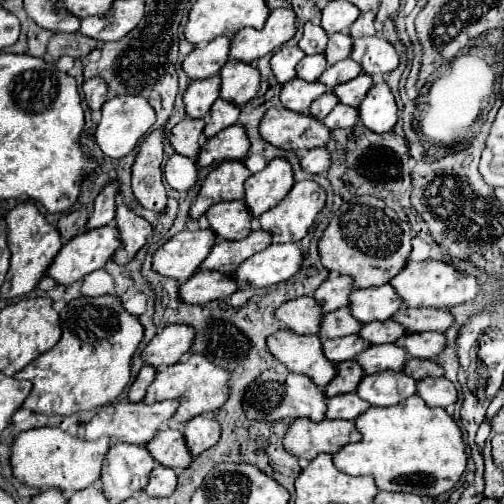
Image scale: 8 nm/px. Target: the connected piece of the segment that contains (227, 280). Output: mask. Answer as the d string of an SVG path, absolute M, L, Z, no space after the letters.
M198 271L188 283L180 285L180 299L184 303L208 303L216 299L230 297L238 289L232 275L222 275L222 271Z

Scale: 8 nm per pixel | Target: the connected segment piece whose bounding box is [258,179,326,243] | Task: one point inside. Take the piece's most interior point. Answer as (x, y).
(290, 220)

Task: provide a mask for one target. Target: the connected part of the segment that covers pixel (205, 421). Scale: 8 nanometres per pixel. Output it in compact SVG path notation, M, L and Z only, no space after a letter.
M200 415L200 417L194 417L188 421L184 437L186 437L190 453L196 457L202 451L206 451L208 447L216 445L220 439L220 433L222 433L222 427L216 419Z

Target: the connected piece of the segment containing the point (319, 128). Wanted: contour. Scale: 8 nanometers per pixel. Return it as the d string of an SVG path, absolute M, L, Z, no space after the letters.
M272 107L260 123L260 135L286 151L326 147L330 143L330 133L332 131L322 121L312 119L312 115L298 115L286 107Z

